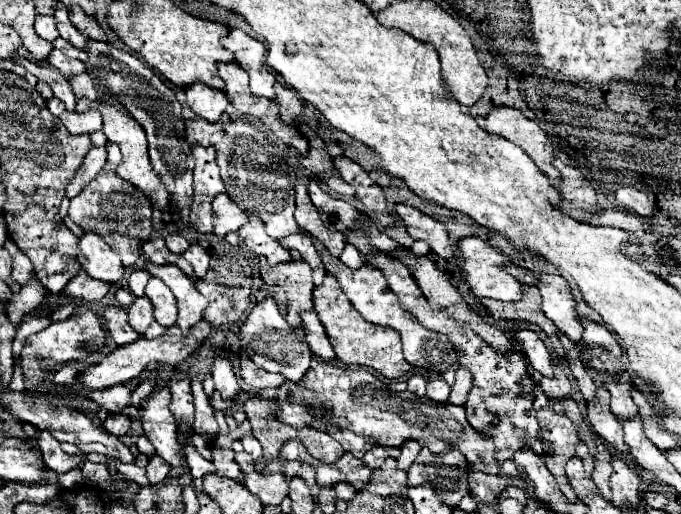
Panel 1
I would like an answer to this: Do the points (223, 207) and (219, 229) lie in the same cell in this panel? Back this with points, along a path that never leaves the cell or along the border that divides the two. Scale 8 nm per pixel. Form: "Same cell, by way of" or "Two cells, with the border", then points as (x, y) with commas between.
Same cell, by way of (227, 218)

